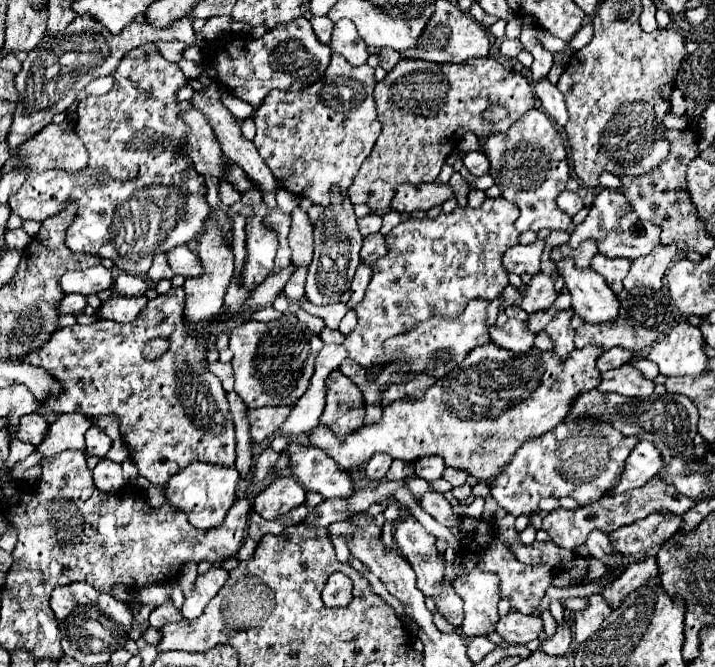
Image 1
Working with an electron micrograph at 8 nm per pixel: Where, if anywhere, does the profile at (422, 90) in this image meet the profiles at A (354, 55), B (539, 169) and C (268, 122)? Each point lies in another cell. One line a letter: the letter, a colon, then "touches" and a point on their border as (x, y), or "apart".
A: apart
B: touches (511, 124)
C: touches (376, 139)

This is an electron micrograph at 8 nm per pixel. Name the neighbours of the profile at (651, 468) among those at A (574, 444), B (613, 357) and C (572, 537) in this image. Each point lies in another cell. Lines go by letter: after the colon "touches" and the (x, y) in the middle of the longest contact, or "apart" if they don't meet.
A: touches (624, 466)
B: apart
C: touches (635, 488)

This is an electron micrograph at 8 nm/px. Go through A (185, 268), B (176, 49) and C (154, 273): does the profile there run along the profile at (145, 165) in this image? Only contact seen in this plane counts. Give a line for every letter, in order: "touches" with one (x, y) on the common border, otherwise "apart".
A: touches (176, 247)
B: touches (164, 56)
C: touches (151, 261)

